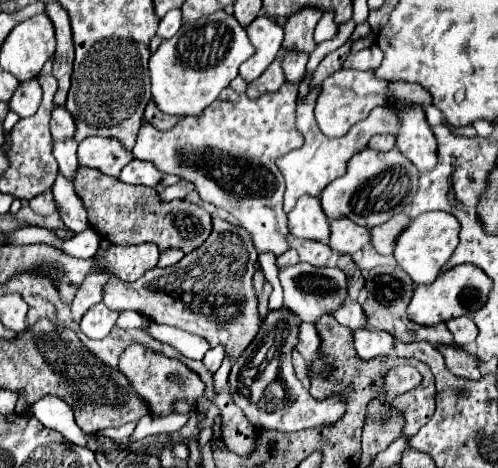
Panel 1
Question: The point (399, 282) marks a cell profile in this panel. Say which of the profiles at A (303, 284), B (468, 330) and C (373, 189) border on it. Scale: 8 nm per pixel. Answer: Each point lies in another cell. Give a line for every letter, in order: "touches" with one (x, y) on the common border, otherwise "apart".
A: apart
B: touches (450, 333)
C: apart

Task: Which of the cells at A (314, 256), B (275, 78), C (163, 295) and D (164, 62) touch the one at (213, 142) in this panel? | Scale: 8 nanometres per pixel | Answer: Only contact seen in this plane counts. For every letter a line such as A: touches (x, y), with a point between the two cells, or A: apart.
A: touches (288, 240)
B: touches (264, 93)
C: touches (250, 237)
D: touches (207, 107)

